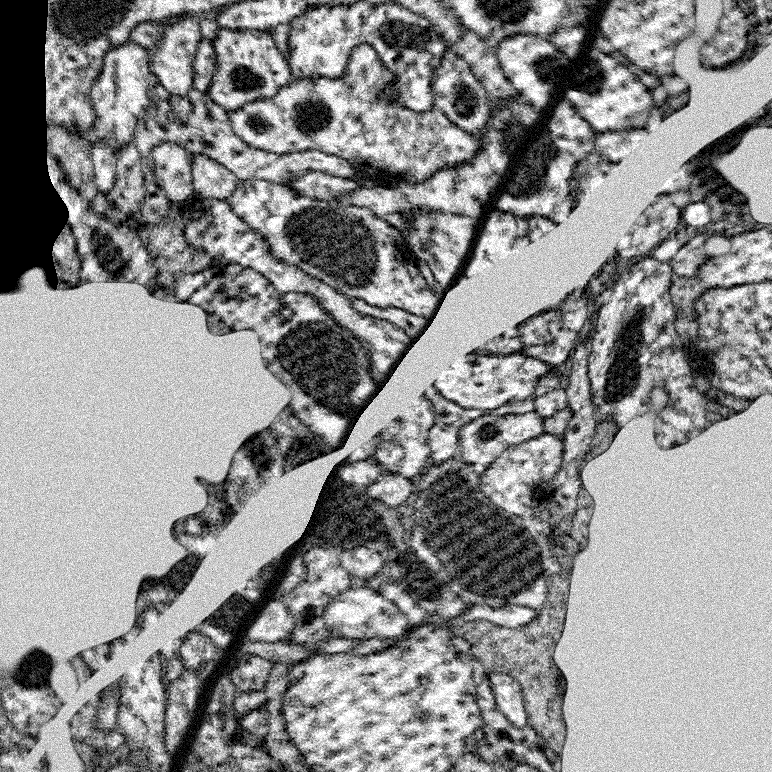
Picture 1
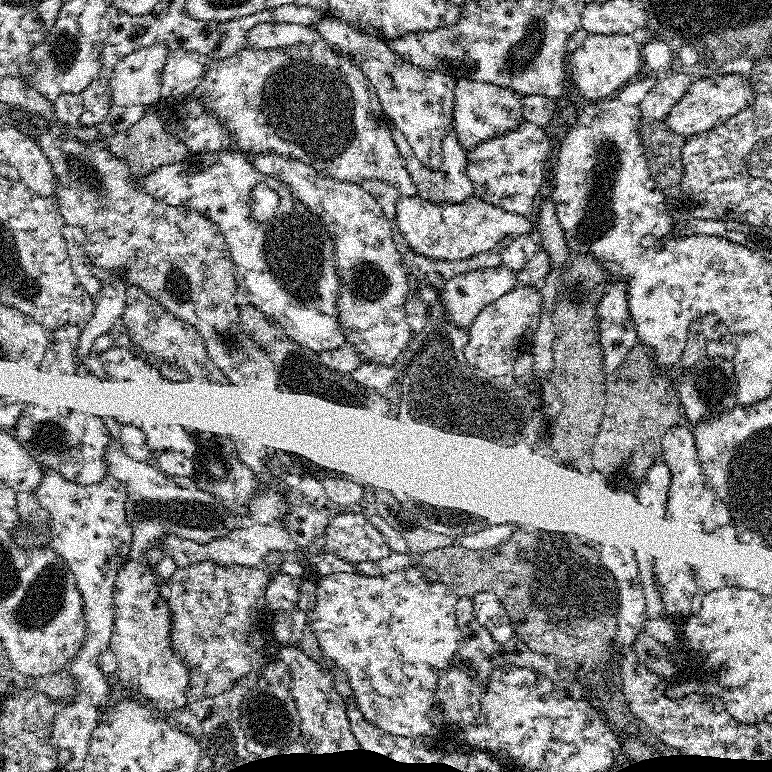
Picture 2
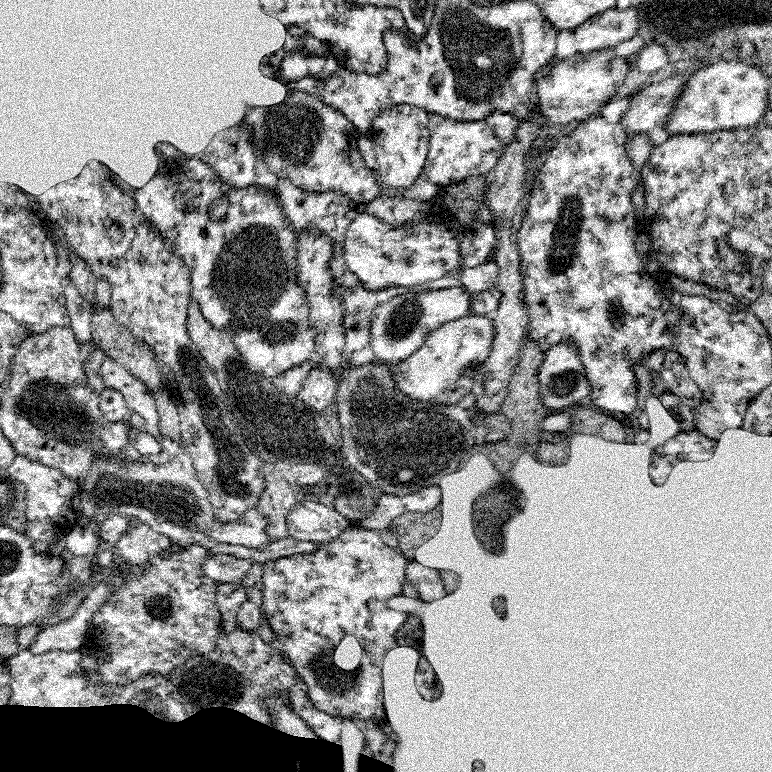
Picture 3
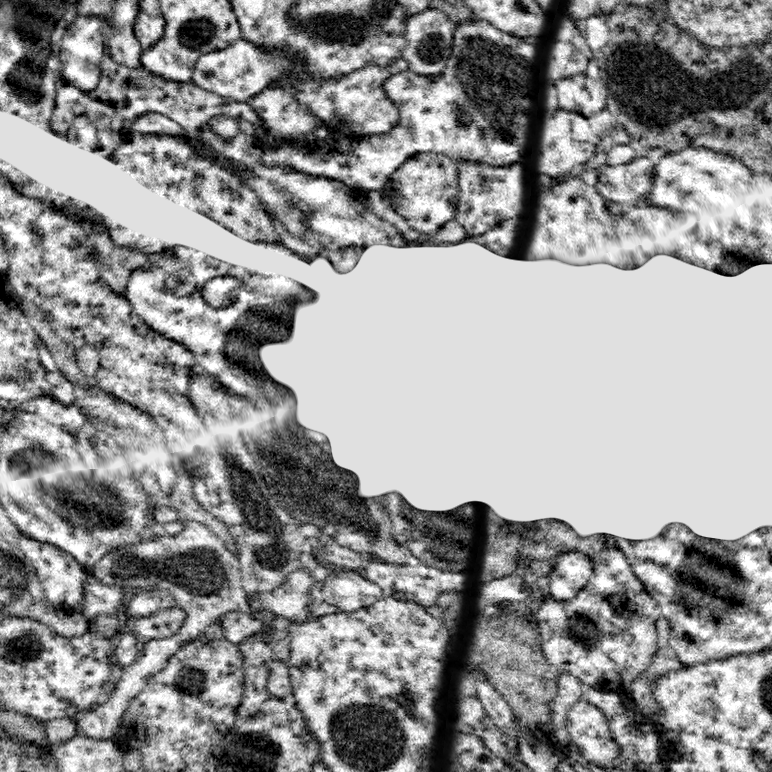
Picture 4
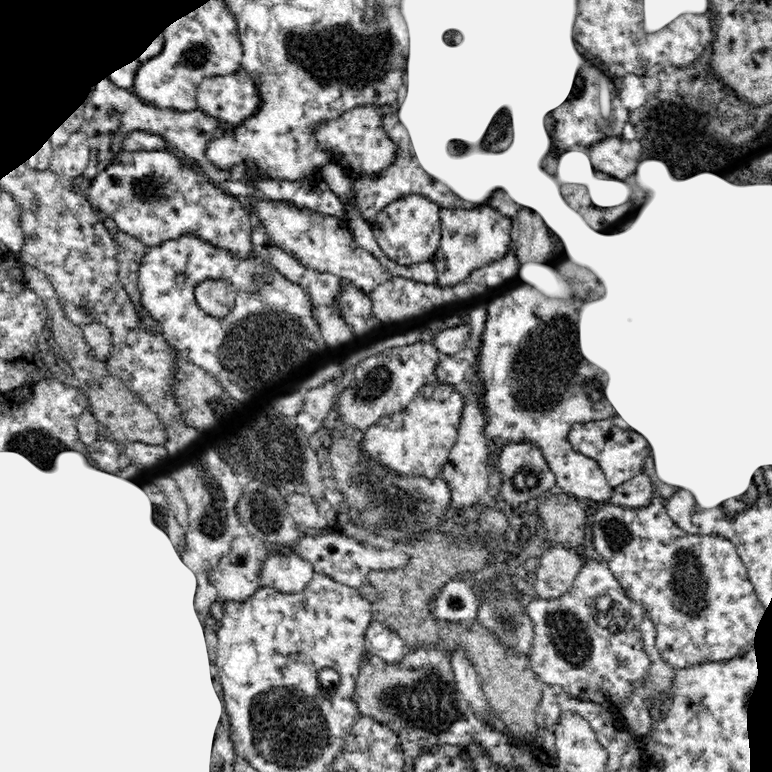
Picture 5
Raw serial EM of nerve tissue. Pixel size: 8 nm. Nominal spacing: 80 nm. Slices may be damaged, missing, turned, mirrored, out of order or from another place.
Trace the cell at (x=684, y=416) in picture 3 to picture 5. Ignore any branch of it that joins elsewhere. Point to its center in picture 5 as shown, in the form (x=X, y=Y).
(x=637, y=493)

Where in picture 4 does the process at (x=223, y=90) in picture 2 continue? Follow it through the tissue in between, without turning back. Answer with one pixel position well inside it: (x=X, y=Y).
(x=326, y=213)

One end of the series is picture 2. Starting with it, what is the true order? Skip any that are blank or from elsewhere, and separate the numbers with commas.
2, 1, 3, 4, 5

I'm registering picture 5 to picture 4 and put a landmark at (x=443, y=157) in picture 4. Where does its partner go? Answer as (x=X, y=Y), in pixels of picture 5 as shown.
(x=426, y=199)

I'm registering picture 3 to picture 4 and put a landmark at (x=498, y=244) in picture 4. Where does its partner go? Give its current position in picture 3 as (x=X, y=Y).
(x=460, y=197)

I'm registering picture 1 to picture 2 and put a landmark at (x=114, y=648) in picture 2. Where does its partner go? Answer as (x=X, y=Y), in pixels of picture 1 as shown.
(x=118, y=727)

